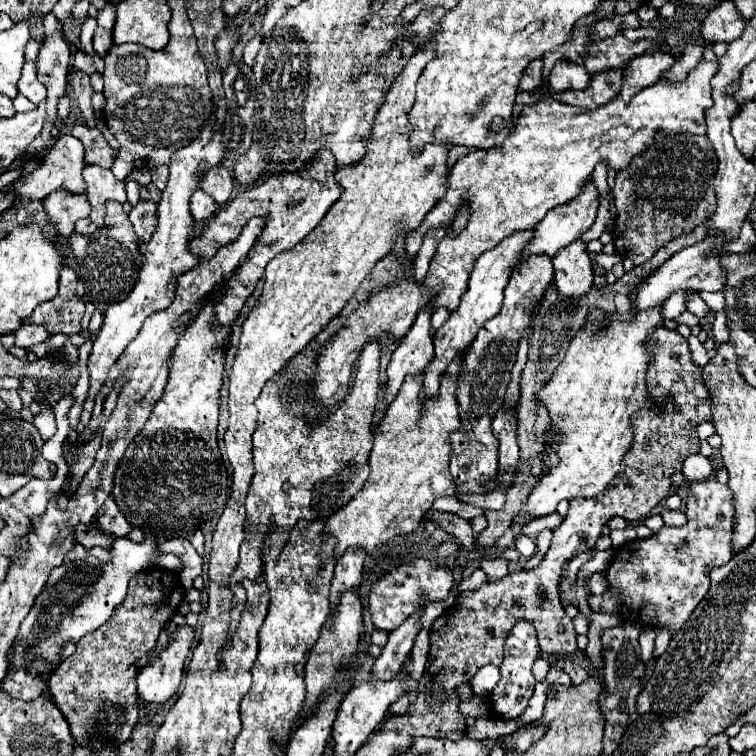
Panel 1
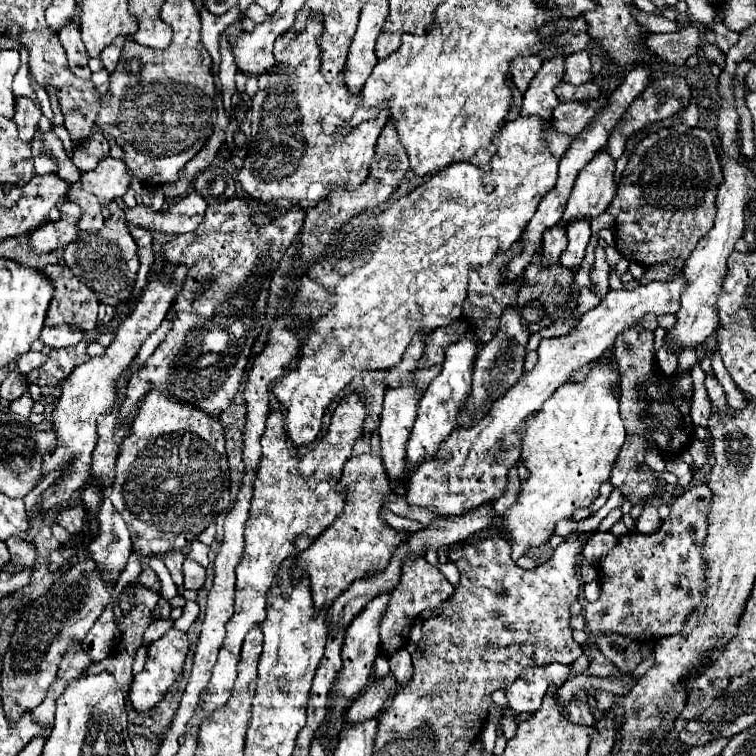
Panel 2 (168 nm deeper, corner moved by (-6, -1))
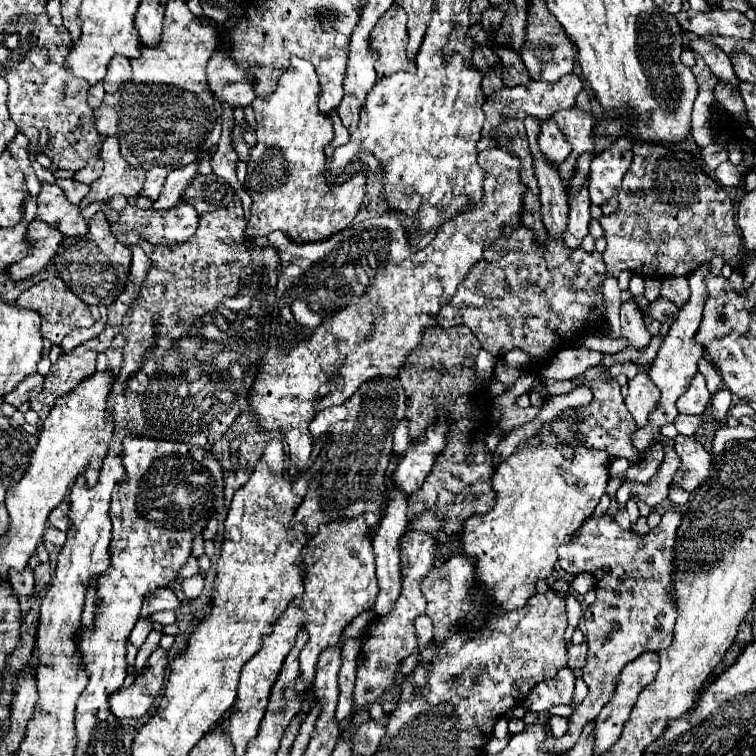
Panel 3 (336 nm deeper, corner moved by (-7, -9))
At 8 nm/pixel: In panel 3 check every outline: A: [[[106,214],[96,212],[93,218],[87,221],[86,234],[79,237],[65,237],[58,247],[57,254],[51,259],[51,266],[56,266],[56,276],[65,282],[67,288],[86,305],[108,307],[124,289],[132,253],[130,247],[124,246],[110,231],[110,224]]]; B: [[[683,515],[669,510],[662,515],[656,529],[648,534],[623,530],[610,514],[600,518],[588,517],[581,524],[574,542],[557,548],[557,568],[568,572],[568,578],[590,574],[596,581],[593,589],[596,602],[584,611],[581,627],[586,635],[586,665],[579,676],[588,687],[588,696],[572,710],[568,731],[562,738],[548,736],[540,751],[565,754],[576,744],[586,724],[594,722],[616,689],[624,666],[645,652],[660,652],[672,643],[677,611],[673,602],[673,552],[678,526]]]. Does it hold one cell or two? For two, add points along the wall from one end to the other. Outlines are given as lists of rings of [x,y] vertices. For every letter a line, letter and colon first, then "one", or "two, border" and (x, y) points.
A: one
B: one

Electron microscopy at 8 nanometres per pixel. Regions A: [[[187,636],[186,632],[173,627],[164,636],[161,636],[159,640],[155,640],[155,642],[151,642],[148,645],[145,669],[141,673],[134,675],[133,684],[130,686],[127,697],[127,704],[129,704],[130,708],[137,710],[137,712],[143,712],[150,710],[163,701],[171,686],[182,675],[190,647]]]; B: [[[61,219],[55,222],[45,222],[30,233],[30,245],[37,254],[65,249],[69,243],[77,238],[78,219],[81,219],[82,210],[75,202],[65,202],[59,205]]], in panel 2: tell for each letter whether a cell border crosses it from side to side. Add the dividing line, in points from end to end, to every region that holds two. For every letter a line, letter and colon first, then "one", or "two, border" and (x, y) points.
A: one
B: one

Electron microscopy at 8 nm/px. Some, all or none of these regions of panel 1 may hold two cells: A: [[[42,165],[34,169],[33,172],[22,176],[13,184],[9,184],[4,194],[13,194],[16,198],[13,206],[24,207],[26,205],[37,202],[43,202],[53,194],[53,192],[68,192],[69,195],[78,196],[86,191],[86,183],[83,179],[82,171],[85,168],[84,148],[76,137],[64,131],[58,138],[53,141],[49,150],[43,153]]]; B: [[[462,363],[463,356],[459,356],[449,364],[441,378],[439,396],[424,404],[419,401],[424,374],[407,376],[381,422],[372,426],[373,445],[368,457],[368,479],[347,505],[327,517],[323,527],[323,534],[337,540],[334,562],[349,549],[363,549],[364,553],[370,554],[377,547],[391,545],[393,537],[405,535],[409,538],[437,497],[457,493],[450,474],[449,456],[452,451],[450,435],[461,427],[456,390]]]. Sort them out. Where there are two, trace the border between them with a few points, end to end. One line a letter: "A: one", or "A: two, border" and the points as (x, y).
A: one
B: one

